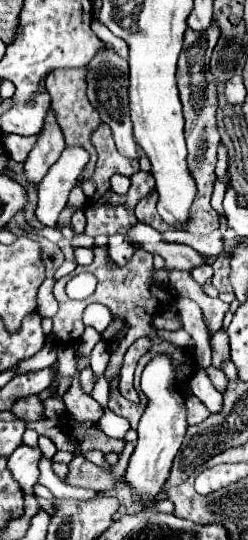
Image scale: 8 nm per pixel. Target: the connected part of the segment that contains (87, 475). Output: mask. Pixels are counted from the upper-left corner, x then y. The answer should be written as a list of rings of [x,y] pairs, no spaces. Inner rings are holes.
[[[126,444],[124,450],[118,454],[118,464],[110,470],[104,470],[92,462],[88,462],[84,456],[76,456],[70,462],[70,474],[66,478],[66,484],[80,486],[80,488],[92,488],[96,492],[110,492],[116,488],[116,482],[124,476],[128,458],[134,450],[134,444]]]

